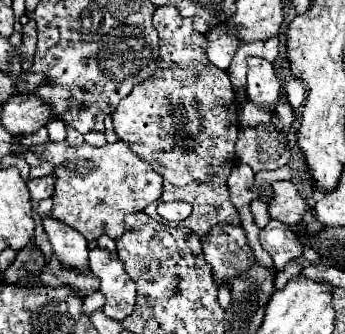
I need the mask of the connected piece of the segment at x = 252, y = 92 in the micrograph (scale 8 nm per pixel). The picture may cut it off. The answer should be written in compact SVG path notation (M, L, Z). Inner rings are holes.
M256 56L248 58L246 94L252 104L276 114L276 106L282 96L282 86L274 72L272 62L268 62L264 58L256 58Z

